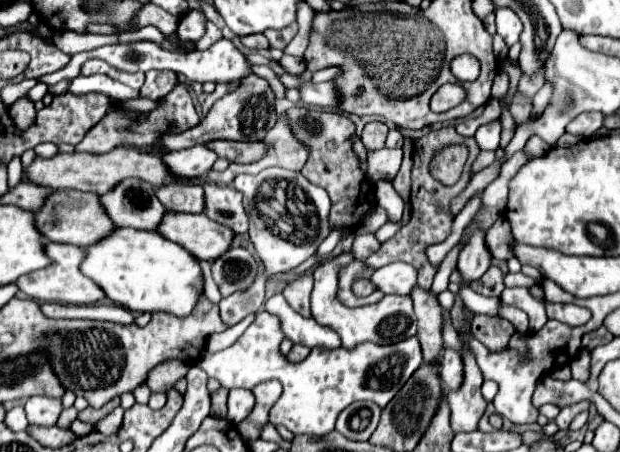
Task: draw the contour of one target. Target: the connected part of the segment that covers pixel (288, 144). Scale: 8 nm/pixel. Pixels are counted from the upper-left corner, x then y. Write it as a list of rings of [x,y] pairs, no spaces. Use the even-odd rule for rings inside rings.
[[[285,115],[279,117],[279,123],[269,131],[269,135],[265,137],[265,145],[267,151],[259,161],[247,163],[247,165],[229,165],[225,173],[215,173],[209,171],[207,179],[221,183],[221,185],[231,185],[237,173],[259,173],[267,167],[283,167],[283,169],[291,169],[291,171],[301,171],[301,167],[307,161],[307,149],[299,147],[299,141],[293,137]]]

